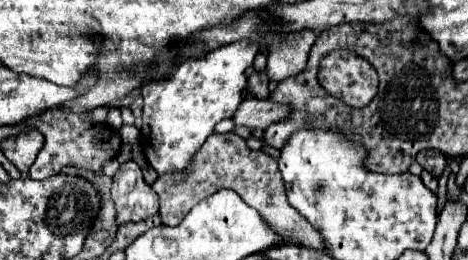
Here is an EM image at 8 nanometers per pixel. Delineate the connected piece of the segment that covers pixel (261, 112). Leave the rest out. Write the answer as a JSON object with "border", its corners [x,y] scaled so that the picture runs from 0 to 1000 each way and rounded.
{"border":[[[524,381],[515,388],[502,450],[494,465],[502,488],[536,488],[536,496],[566,496],[575,473],[596,465],[613,442],[613,404],[596,404],[571,381]]]}

